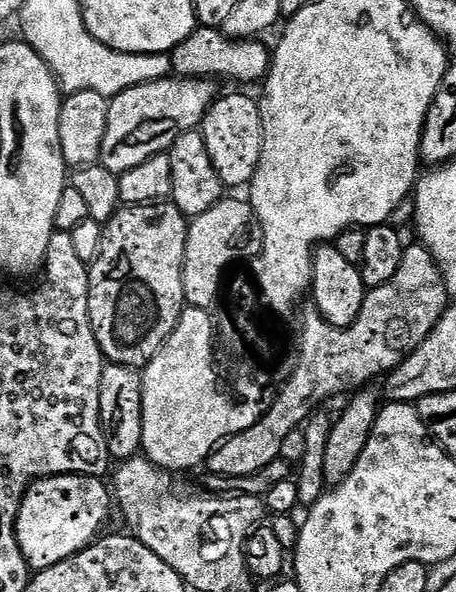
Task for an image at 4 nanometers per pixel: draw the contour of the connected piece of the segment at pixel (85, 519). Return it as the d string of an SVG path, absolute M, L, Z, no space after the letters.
M56 474L52 478L40 478L29 486L20 502L16 521L18 548L22 548L22 556L28 562L29 571L39 572L54 568L54 564L82 552L101 537L100 529L103 528L108 513L114 510L114 498L109 487L104 487L100 482L103 481L91 474Z

